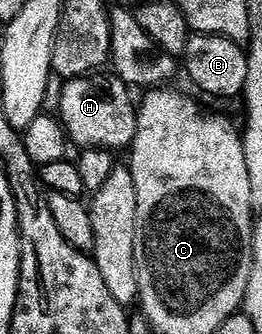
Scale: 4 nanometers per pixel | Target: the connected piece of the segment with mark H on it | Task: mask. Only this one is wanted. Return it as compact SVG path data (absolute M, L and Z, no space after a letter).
M109 75L105 81L87 77L73 77L63 82L64 90L60 93L60 110L58 116L64 124L71 144L77 150L116 149L127 150L136 134L137 102L132 102L133 90L123 85L119 77Z

